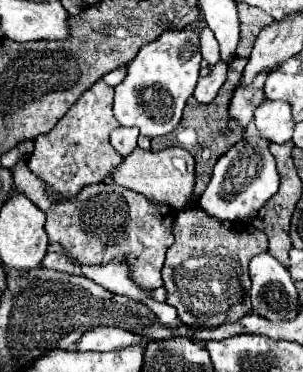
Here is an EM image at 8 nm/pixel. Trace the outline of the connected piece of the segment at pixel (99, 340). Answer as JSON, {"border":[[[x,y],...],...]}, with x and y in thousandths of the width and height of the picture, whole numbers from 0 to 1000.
{"border":[[[310,882],[284,898],[271,898],[271,909],[257,914],[251,935],[264,946],[356,946],[376,941],[389,930],[429,930],[442,919],[462,919],[469,930],[482,930],[488,919],[475,919],[469,909],[455,909],[449,898],[422,898],[416,887],[389,887],[389,882]]]}

